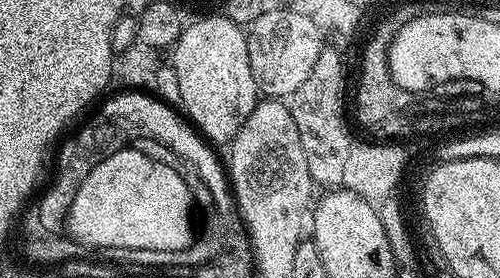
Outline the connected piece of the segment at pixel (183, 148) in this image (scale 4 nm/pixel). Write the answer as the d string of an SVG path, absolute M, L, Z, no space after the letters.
M126 92L126 102L122 102L122 110L126 110L126 118L130 118L130 122L138 122L138 126L146 126L146 130L150 130L150 138L160 140L160 144L174 146L179 154L184 154L191 161L197 162L202 170L203 183L207 185L207 195L211 199L226 198L226 202L235 202L234 191L230 185L228 170L223 159L221 162L214 155L215 147L207 139L203 138L175 107L149 94Z

